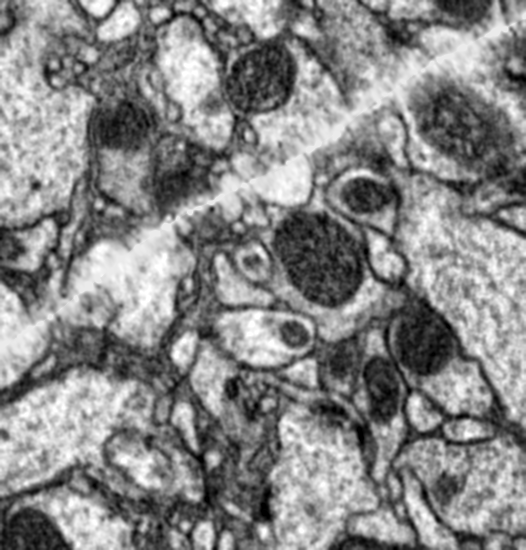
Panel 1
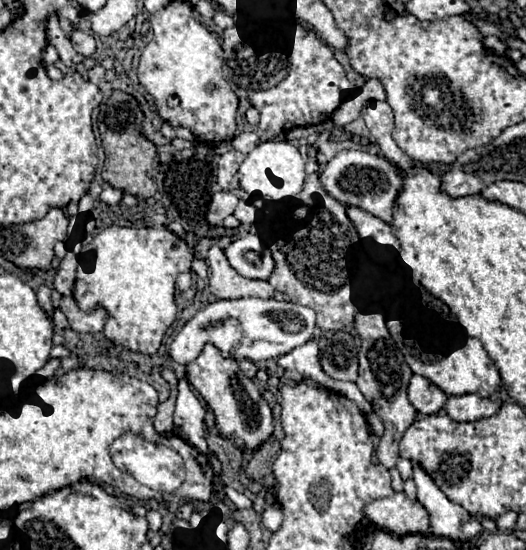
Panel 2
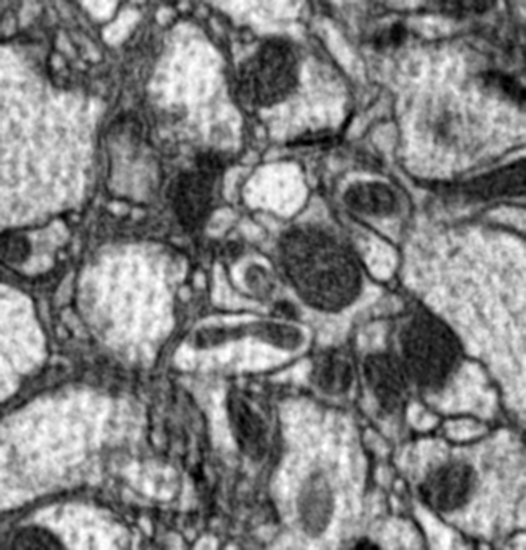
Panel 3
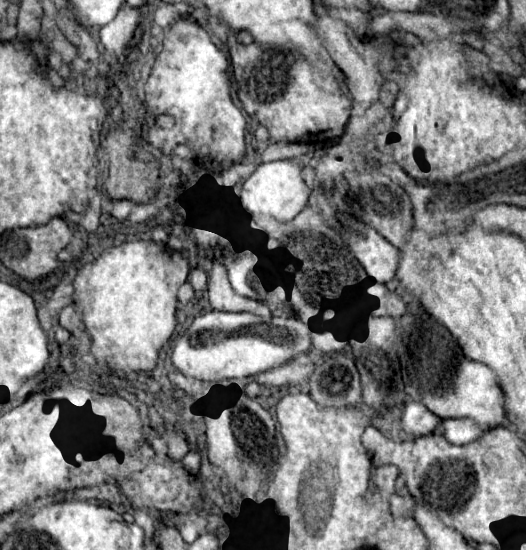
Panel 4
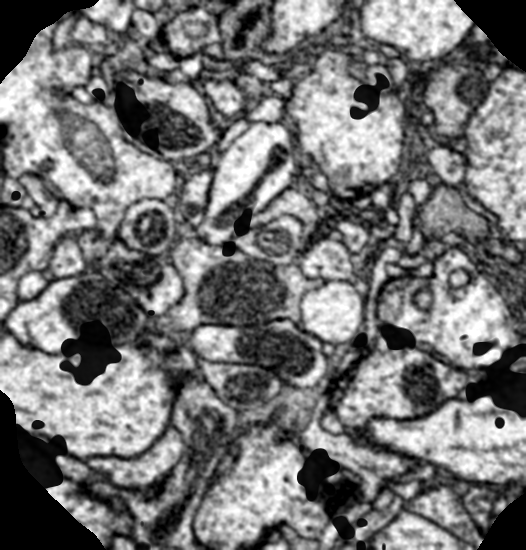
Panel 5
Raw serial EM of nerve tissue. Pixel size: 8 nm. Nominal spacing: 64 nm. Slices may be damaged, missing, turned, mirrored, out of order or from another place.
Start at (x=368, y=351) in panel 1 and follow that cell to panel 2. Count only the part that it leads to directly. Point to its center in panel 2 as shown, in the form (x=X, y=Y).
(x=383, y=380)

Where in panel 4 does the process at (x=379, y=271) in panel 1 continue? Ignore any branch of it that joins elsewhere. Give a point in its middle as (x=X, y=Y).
(x=380, y=259)

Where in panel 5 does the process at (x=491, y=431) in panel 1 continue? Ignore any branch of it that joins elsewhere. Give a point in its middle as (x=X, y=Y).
(x=32, y=284)

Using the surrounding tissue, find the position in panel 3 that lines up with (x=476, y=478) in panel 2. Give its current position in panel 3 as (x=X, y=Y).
(x=471, y=499)

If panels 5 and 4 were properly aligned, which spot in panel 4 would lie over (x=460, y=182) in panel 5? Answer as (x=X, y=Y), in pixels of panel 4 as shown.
(x=92, y=187)

